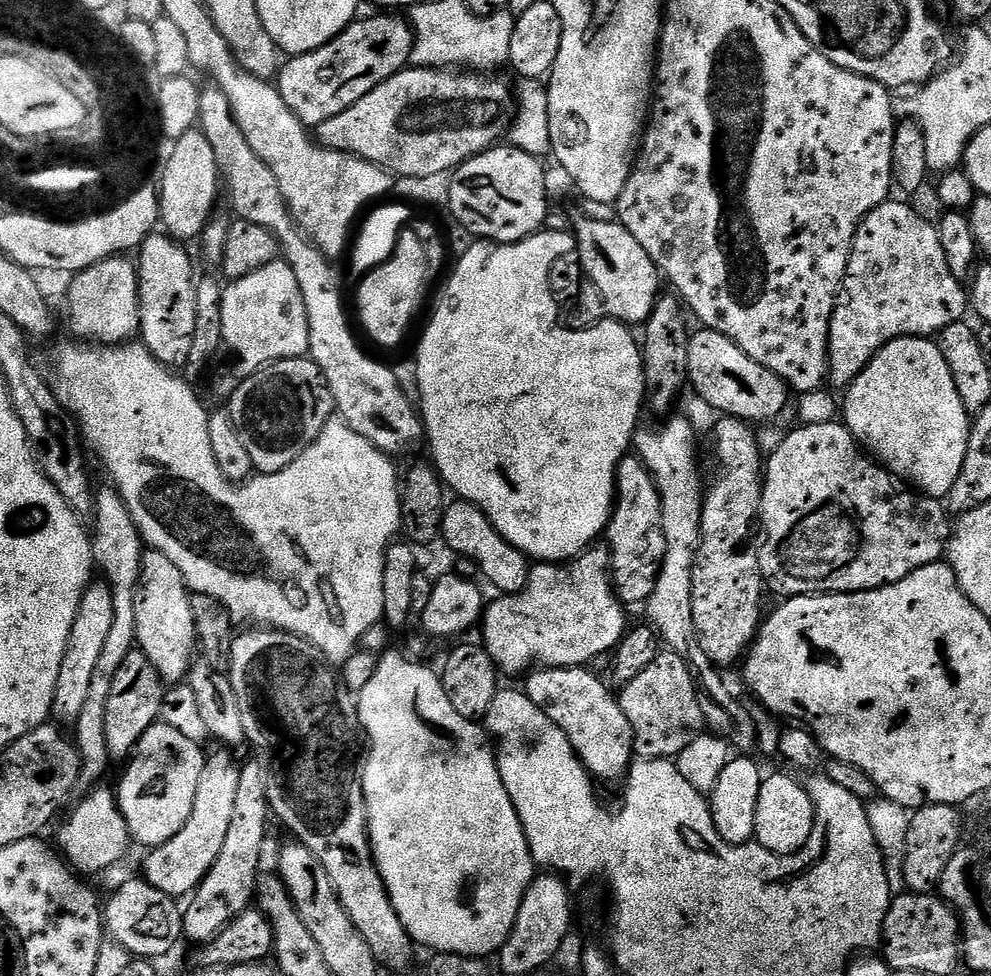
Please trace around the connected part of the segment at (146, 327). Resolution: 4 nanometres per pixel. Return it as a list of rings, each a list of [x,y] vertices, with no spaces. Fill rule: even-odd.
[[[167,234],[145,238],[138,249],[140,281],[139,339],[158,363],[169,370],[180,370],[190,358],[190,342],[194,342],[194,310],[197,277],[192,277],[192,260],[183,243]]]

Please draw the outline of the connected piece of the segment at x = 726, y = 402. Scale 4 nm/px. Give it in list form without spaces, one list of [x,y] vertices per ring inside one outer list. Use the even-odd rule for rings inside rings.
[[[701,327],[688,341],[688,384],[720,416],[733,416],[753,426],[776,422],[788,408],[790,389],[774,370],[766,370],[750,358],[726,334]]]

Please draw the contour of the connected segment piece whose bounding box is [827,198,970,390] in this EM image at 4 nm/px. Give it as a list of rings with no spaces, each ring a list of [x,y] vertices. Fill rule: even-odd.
[[[889,199],[866,214],[856,231],[842,295],[837,299],[828,331],[827,383],[833,384],[833,389],[847,390],[884,344],[899,336],[935,337],[946,326],[961,323],[965,319],[964,311],[967,313],[969,308],[965,285],[956,280],[954,274],[950,274],[950,266],[946,266],[946,254],[942,254],[936,224],[923,220],[910,205]]]

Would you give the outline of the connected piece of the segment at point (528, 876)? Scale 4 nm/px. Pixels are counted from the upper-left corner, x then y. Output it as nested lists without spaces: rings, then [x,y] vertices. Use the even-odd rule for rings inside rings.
[[[388,650],[377,659],[374,678],[370,678],[366,690],[358,694],[356,706],[363,735],[370,745],[362,771],[372,856],[376,860],[376,869],[382,874],[382,882],[386,886],[390,902],[394,902],[394,910],[398,910],[398,918],[402,918],[402,926],[412,935],[413,941],[419,947],[421,944],[424,948],[432,948],[433,953],[453,952],[463,956],[488,958],[491,957],[491,952],[492,955],[499,953],[500,947],[512,933],[512,927],[518,918],[518,910],[522,906],[522,898],[527,888],[531,886],[532,880],[537,877],[538,866],[532,860],[530,846],[522,830],[522,822],[514,810],[514,802],[510,802],[510,794],[506,794],[506,786],[500,777],[498,752],[489,733],[477,721],[462,718],[462,714],[454,710],[450,698],[446,698],[446,690],[435,671],[432,673],[424,664],[415,664],[417,662],[415,659],[409,658],[404,652],[403,654]]]

